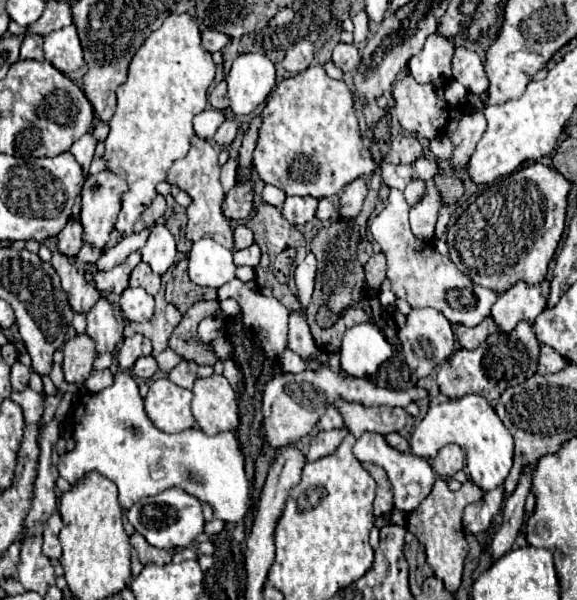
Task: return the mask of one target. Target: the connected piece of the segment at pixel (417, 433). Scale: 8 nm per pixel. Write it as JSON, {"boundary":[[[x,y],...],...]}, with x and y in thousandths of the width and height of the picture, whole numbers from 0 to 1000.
{"boundary":[[[804,658],[790,668],[766,668],[759,675],[749,675],[714,722],[711,752],[745,768],[752,755],[759,755],[776,738],[790,738],[808,752],[808,792],[815,805],[828,808],[839,818],[853,818],[856,812],[867,812],[873,805],[887,778],[891,732],[870,708],[860,685],[842,672],[842,665],[835,665],[835,658]]]}

